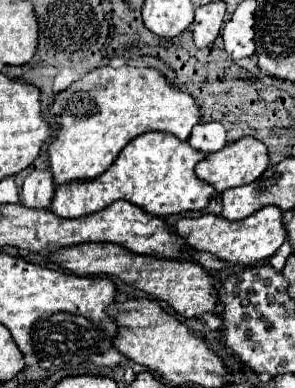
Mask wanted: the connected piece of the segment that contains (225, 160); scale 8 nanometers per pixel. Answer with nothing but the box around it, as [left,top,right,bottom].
[195,137,267,193]

